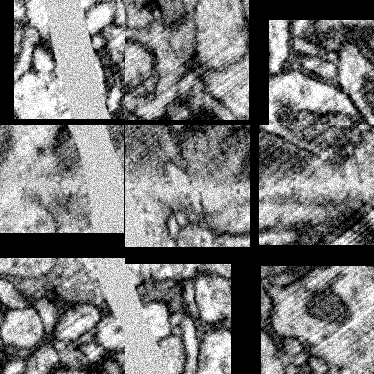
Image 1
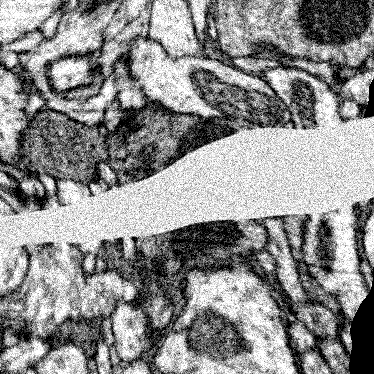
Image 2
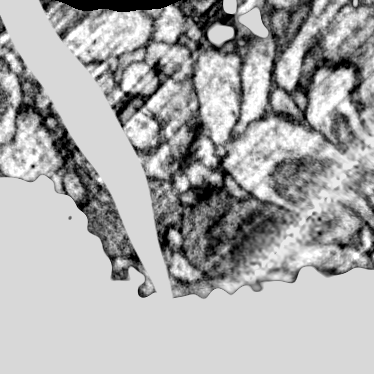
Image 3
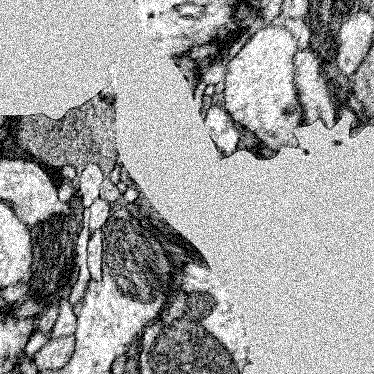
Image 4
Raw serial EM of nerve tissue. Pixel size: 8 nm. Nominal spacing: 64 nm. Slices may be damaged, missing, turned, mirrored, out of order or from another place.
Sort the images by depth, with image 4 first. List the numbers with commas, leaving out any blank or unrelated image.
4, 2, 1, 3

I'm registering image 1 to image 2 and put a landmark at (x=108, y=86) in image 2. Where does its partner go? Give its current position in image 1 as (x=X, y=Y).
(x=163, y=84)

